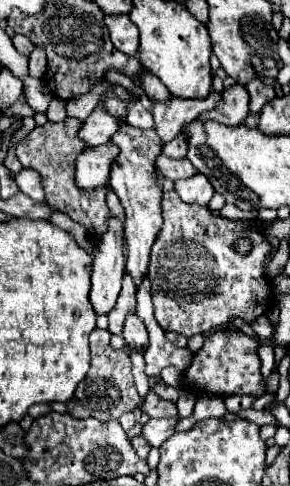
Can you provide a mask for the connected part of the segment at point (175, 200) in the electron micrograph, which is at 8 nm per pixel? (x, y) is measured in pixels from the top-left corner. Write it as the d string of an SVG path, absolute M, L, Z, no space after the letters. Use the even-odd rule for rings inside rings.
M175 191L163 193L161 199L163 229L159 231L149 263L151 295L155 305L155 319L163 331L175 331L183 337L209 331L225 323L231 315L243 317L247 323L267 313L269 297L273 303L273 289L261 273L269 241L243 227L241 221L213 217L209 207L187 205ZM239 239L251 241L249 253L239 253L235 243Z

